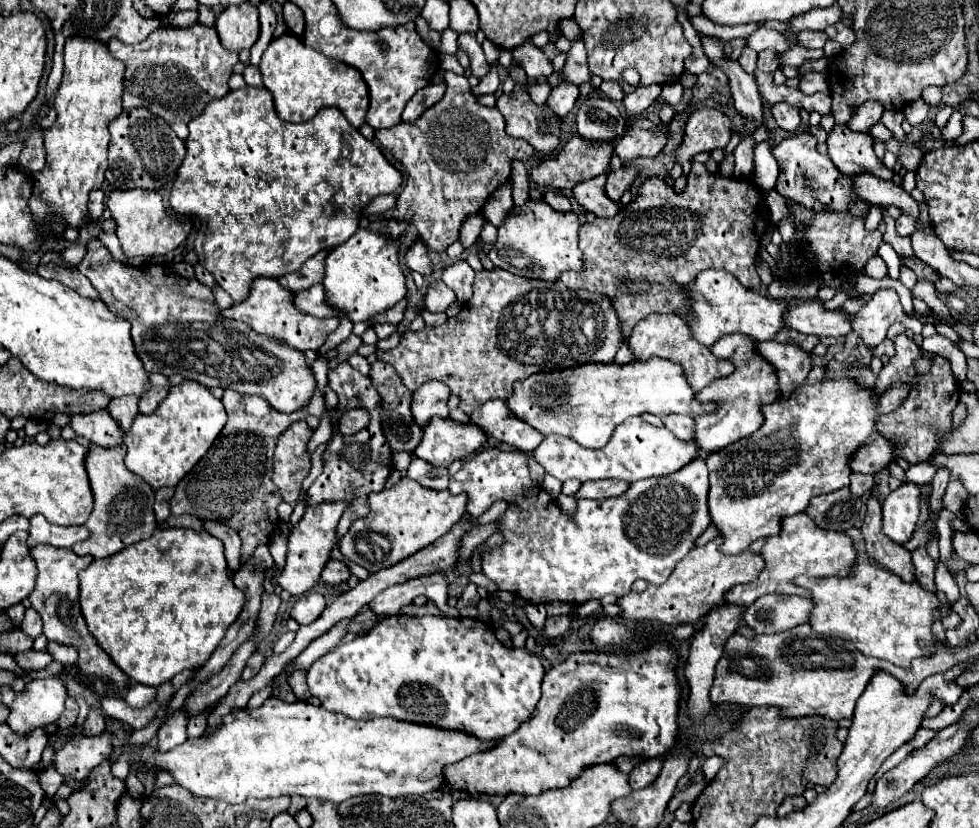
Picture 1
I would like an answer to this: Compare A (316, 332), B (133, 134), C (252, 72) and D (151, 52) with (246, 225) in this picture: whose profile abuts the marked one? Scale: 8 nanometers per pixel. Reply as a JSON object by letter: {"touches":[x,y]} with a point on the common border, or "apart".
{"A":{"touches":[251,284]},"B":{"touches":[180,163]},"C":{"touches":[254,86]},"D":{"touches":[201,112]}}

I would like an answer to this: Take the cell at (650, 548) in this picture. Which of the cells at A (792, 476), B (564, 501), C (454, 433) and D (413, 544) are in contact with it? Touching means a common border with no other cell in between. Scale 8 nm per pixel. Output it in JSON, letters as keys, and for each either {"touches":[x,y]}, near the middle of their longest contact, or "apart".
{"A":{"touches":[708,490]},"B":{"touches":[564,510]},"C":{"touches":[473,452]},"D":{"touches":[459,494]}}

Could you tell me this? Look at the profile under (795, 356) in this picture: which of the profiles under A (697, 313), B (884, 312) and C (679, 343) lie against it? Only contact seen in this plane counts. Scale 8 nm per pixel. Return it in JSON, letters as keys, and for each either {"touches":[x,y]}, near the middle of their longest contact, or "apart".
{"A":{"touches":[764,340]},"B":"apart","C":"apart"}

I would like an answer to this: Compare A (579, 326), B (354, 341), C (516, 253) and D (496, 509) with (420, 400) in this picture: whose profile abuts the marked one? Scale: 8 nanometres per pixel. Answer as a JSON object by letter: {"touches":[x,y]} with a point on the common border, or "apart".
{"A":{"touches":[435,380]},"B":"apart","C":"apart","D":"apart"}

